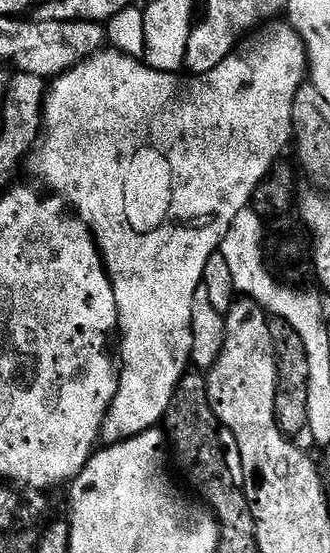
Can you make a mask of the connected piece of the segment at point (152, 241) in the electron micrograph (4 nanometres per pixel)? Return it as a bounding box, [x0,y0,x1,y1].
[36,20,310,444]

